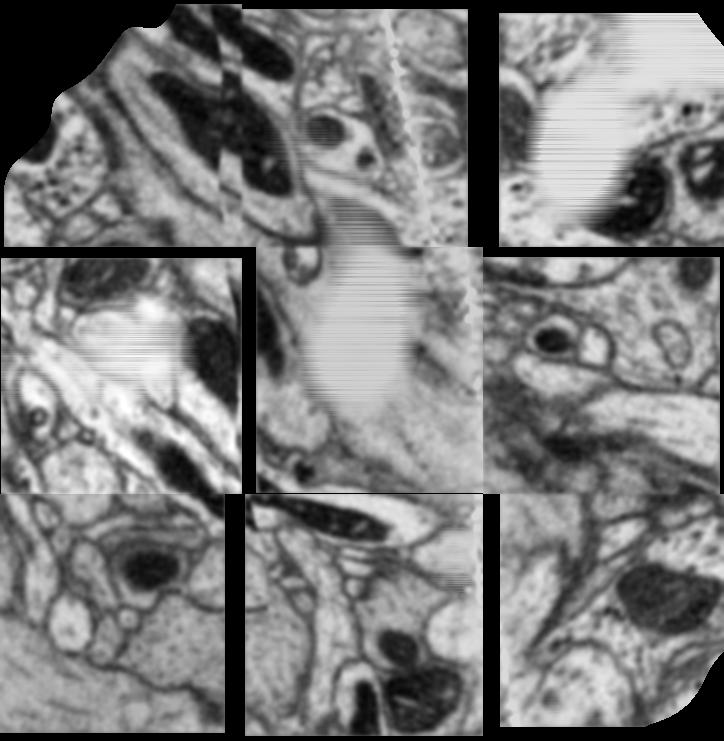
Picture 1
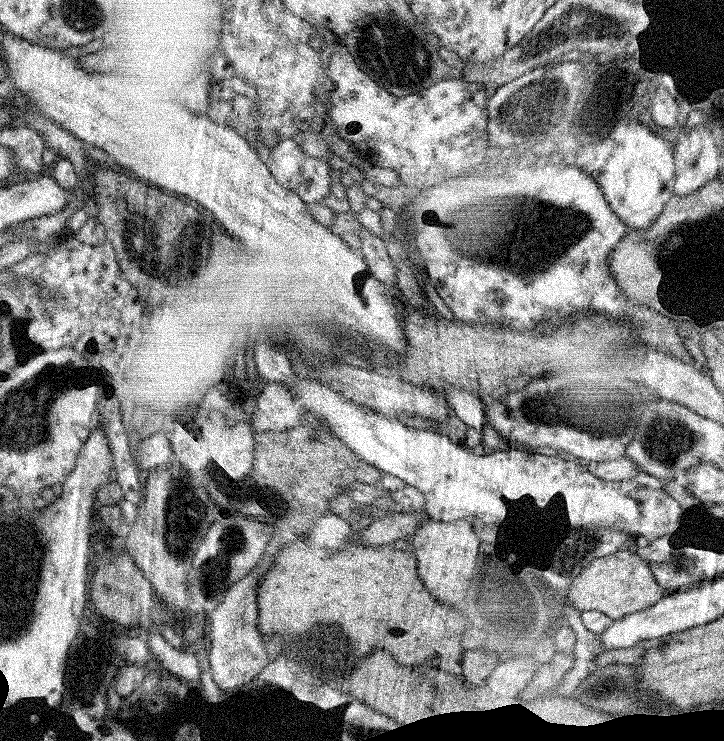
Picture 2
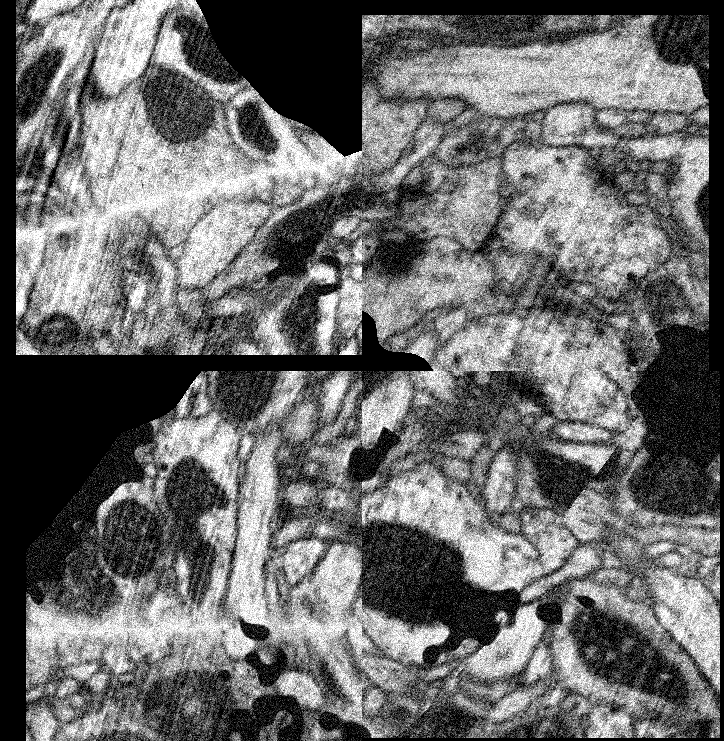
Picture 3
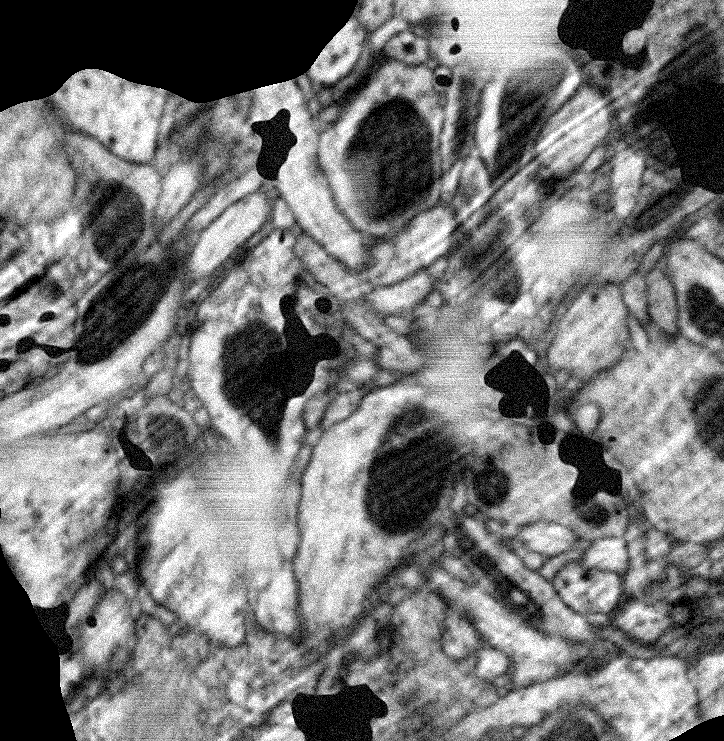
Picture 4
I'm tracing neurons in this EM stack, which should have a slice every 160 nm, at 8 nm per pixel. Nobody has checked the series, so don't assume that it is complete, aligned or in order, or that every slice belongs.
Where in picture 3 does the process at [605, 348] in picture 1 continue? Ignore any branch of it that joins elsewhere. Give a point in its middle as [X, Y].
[423, 571]

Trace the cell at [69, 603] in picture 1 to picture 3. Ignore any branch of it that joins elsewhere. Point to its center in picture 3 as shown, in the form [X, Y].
[258, 127]

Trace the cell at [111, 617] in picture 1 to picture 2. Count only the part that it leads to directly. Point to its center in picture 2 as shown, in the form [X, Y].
[475, 666]

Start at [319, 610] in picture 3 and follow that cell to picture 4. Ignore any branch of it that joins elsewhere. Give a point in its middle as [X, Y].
[610, 554]

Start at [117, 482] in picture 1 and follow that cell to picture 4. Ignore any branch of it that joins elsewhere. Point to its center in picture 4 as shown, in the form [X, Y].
[569, 139]

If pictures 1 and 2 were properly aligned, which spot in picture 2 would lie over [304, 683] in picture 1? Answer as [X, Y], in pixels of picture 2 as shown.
[267, 586]

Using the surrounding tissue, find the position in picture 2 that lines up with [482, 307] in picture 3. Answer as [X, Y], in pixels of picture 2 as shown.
[393, 1]

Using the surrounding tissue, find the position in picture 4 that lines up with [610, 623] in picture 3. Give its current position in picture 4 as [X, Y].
[230, 173]

